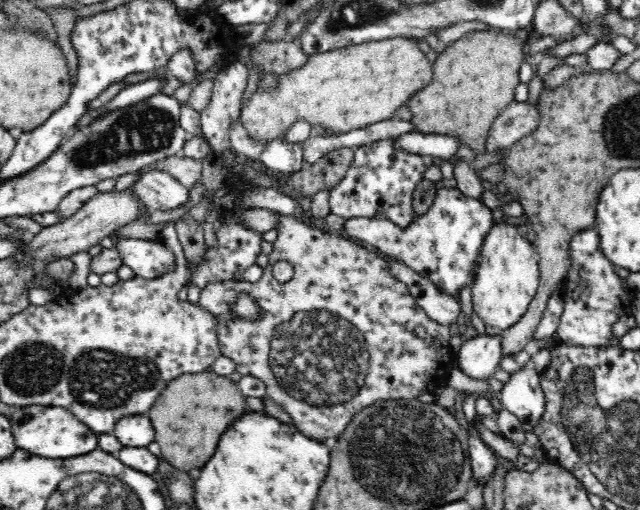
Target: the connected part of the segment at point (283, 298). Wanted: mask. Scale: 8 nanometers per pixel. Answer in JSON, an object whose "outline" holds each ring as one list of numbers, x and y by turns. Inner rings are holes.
{"outline":[[282,216,278,226,275,228,278,233,277,240,274,242,274,253,269,255,269,264,263,267,263,276,255,284,246,284,242,281,224,281,209,284,201,289,198,305,203,310,208,310,217,319,217,336,219,349,222,355,230,358,236,364,236,371,242,376,255,376,265,383,266,395,273,399,275,404,279,404,292,418,292,424,305,436,315,439,315,441,332,442,341,434,353,416,361,409,371,406,373,402,381,400,399,400,414,399,421,394,433,394,437,388,443,388,449,378,449,370,457,366,456,357,449,344,449,327,435,322,429,315,417,304,416,298,409,292,407,286,393,277,390,272,391,261,385,261,383,255,376,250,357,246,353,242,327,234,322,230,316,230,305,226,300,220,293,216],[279,260,287,260,293,266,293,278,289,282,278,282,273,277,272,266],[246,292,253,298,260,308,260,315,256,319,241,319,237,317,231,306,237,300,237,294]]}

